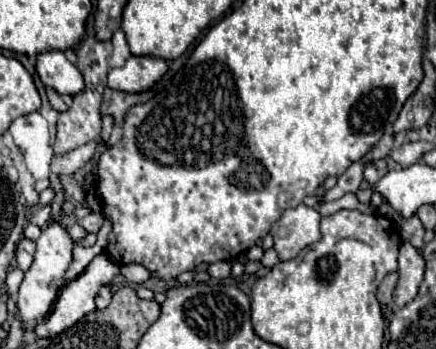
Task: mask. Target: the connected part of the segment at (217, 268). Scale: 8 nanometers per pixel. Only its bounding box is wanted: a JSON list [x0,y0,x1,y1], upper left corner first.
[209,261,231,279]

